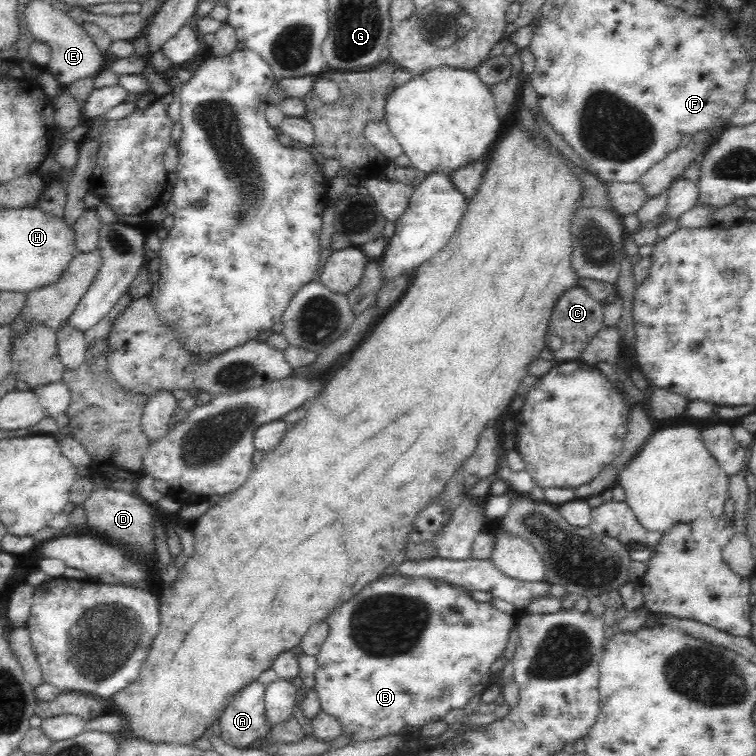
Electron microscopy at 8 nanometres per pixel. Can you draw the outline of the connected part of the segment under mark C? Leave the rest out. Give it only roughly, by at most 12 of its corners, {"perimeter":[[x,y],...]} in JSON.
{"perimeter":[[582,286],[554,306],[547,346],[580,360],[606,313]]}

